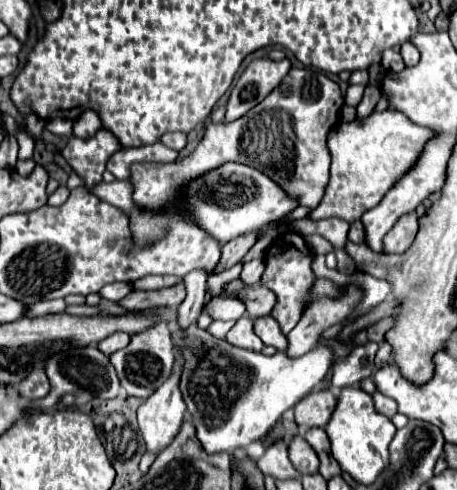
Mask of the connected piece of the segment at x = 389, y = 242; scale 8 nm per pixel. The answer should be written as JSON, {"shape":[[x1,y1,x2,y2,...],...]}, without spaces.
{"shape":[[405,214,405,218,399,218,399,222,385,234,381,254,403,254,405,250,411,248,411,242,415,240,417,232,419,232,417,214]]}

